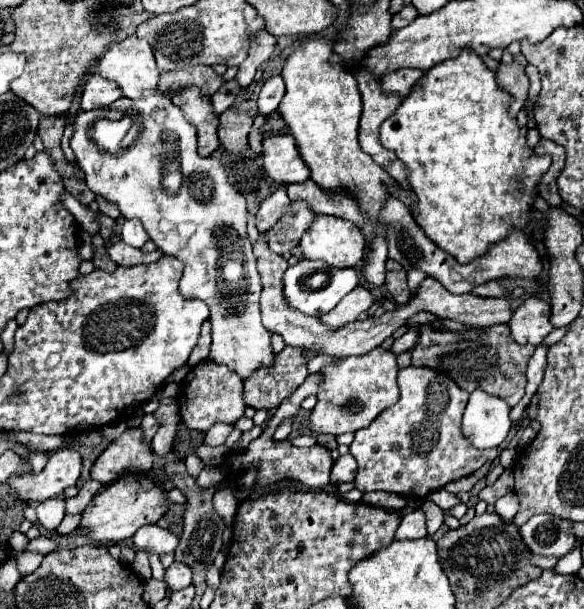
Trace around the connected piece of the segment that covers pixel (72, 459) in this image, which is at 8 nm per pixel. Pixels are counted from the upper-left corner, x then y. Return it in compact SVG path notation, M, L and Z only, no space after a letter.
M75 449L55 451L41 473L15 475L9 481L13 493L25 501L45 501L63 493L65 487L71 487L79 481L83 459Z

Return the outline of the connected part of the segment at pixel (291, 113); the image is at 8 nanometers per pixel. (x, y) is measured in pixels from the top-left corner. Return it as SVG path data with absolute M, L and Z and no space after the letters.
M313 35L307 39L301 39L299 45L293 49L293 53L285 59L281 77L285 81L285 97L279 103L279 113L283 117L283 121L289 127L289 133L295 137L297 149L305 161L305 165L311 171L311 179L321 185L327 187L327 191L335 191L345 187L347 191L351 191L353 195L357 195L359 205L363 207L365 215L375 217L383 205L383 199L387 199L387 185L395 183L389 173L379 167L371 155L367 155L365 151L361 151L359 143L357 143L357 127L359 127L359 117L361 117L361 95L357 91L357 81L351 75L351 71L347 71L343 65L331 63L331 55L335 53L333 45L335 45L337 37L321 37L321 35Z

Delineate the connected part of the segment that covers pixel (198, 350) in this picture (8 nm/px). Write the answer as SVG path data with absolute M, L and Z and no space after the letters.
M205 321L203 327L201 327L201 337L199 337L197 345L195 345L193 351L191 351L187 365L189 365L189 367L195 367L197 363L205 361L207 355L209 355L209 345L211 345L211 325L209 325L209 321Z

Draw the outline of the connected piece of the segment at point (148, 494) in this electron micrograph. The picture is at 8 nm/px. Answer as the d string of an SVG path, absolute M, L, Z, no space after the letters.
M123 475L113 485L99 491L99 495L95 495L95 499L83 509L81 523L77 529L83 531L85 537L93 543L105 543L105 545L119 543L119 541L133 537L139 527L157 523L165 515L167 505L169 505L169 501L167 501L163 489L159 485L155 485L151 475L147 475L147 477Z

